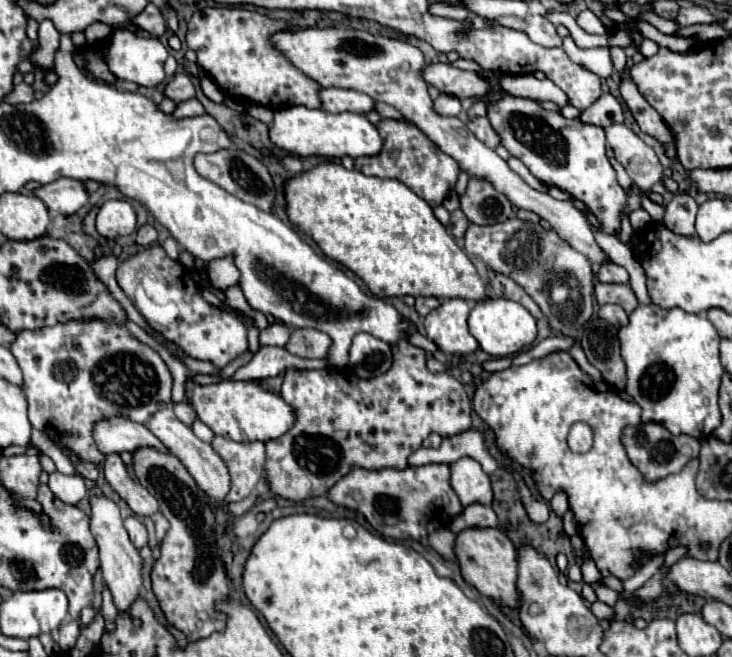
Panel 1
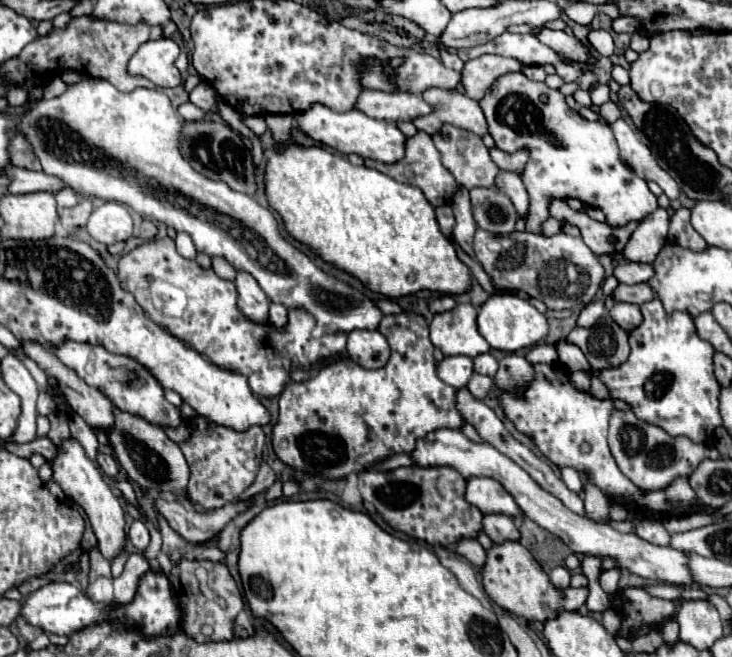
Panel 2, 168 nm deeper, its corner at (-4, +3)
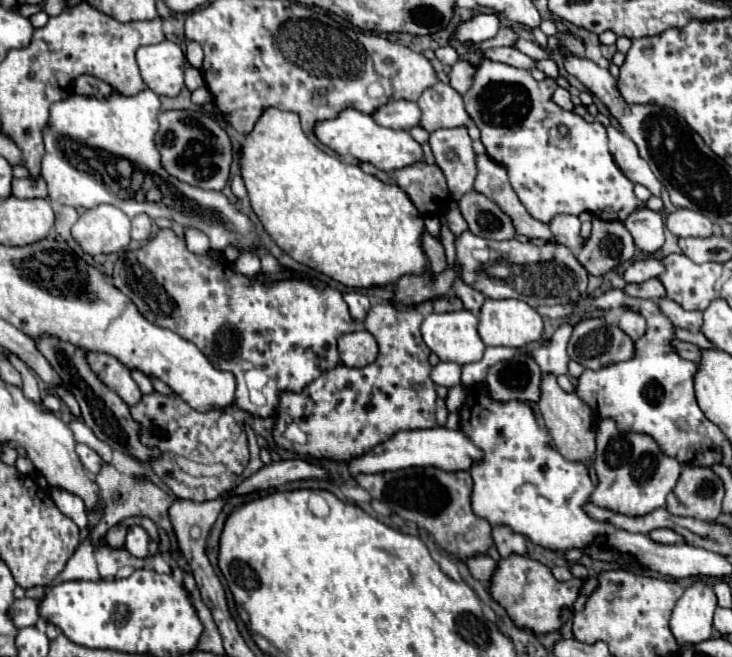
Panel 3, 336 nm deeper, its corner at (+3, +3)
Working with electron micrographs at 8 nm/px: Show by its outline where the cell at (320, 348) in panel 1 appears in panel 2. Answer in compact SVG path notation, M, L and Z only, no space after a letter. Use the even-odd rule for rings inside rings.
M167 236L163 240L151 240L145 242L141 246L137 246L135 250L131 250L129 254L121 256L119 260L119 282L121 288L131 292L131 294L149 294L151 296L151 304L157 310L155 312L155 322L163 328L167 328L175 338L183 340L185 344L189 344L193 350L197 350L199 354L207 356L213 364L243 374L243 376L253 376L259 374L263 380L259 380L259 396L277 396L281 394L281 390L285 388L285 384L289 382L289 372L301 366L311 366L317 360L333 354L333 352L345 352L345 334L329 334L329 336L321 336L321 338L313 338L311 330L315 328L315 318L303 310L291 310L289 312L289 322L285 326L285 330L277 330L271 324L253 324L251 320L247 320L239 310L237 310L237 288L235 282L223 280L219 278L213 270L203 270L195 260L187 260L181 254L177 254L175 250L175 242Z

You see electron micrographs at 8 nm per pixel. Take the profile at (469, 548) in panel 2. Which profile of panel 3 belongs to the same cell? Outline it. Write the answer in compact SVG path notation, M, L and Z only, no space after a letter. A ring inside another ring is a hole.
M474 556L466 564L468 564L470 574L476 580L480 580L482 584L490 584L492 582L492 576L494 576L494 572L498 568L498 564L490 556Z

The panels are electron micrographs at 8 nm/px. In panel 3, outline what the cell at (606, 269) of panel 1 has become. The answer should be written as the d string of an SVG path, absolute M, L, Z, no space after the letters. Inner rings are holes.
M646 256L642 260L634 260L626 272L624 272L624 280L626 282L646 282L650 278L658 278L662 272L664 272L664 264L660 258L656 256Z

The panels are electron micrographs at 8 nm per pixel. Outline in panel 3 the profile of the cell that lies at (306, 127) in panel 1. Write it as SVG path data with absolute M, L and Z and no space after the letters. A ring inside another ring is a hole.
M352 108L344 110L334 120L320 122L316 126L316 136L318 136L318 140L324 146L332 148L336 154L340 154L340 156L354 156L360 162L370 162L378 170L384 170L384 172L424 162L422 146L406 130L384 128L384 126L376 124L372 116L366 116L366 114L362 114L358 110L352 110Z

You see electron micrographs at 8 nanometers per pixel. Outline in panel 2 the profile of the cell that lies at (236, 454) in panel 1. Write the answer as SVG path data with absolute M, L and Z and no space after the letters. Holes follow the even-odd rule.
M199 416L195 420L185 418L179 428L165 428L165 432L173 442L181 446L181 452L191 468L191 478L187 486L191 502L201 504L205 510L223 508L225 504L237 500L255 482L261 464L261 452L265 446L265 434L259 426L251 426L245 432L235 432ZM249 462L253 464L247 466Z

